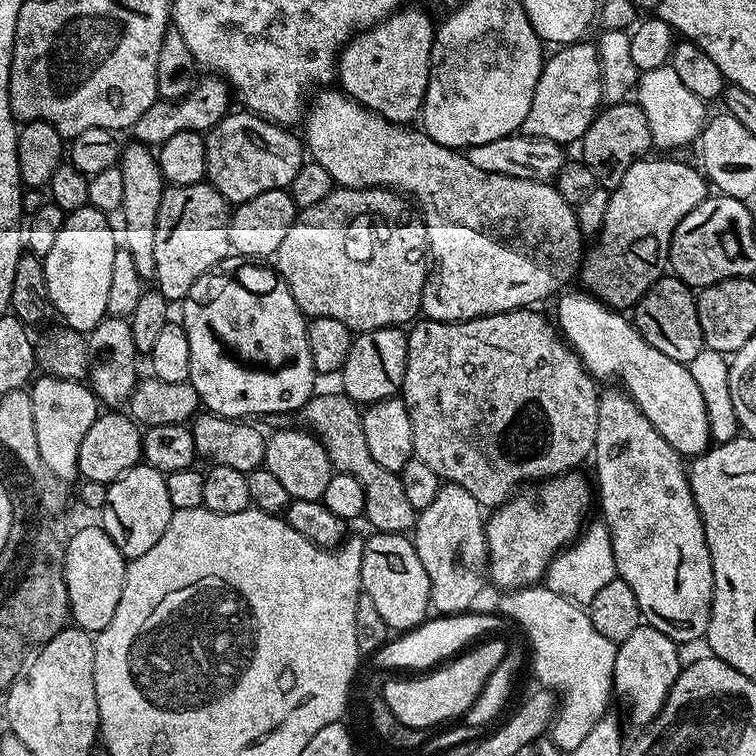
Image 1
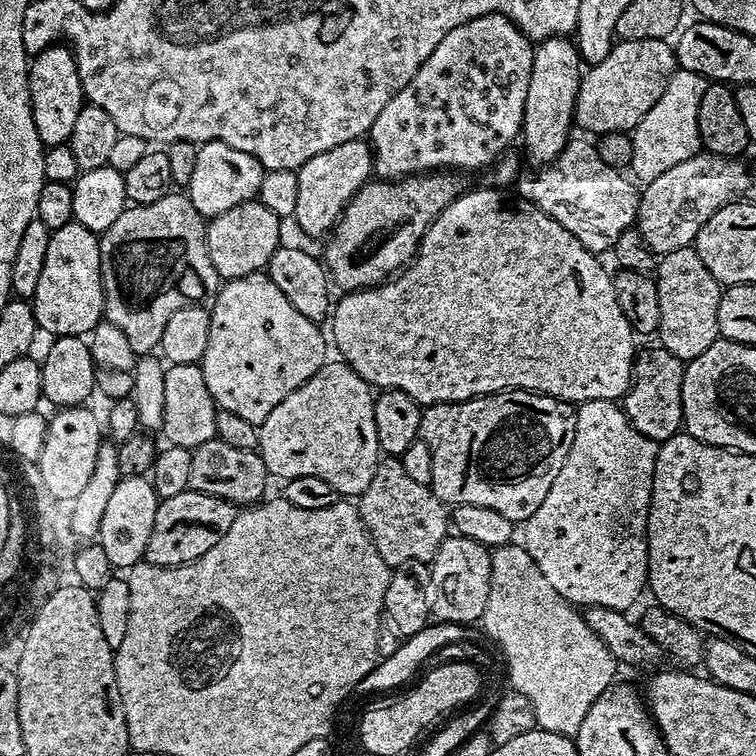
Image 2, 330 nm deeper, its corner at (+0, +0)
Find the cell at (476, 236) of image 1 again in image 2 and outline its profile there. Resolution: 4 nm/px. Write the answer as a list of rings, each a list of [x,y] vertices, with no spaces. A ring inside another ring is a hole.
[[[701,151],[694,158],[686,158],[686,162],[678,162],[666,174],[647,181],[640,192],[635,222],[641,241],[655,254],[695,245],[698,230],[747,189],[750,173],[740,163],[736,158]]]

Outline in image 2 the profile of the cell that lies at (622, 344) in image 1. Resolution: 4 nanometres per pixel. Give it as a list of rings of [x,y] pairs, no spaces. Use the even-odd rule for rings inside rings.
[[[487,186],[488,188],[480,188],[477,192],[465,191],[456,197],[454,202],[450,202],[450,206],[446,206],[446,210],[442,210],[442,214],[438,214],[438,218],[426,230],[426,234],[422,238],[420,248],[416,255],[412,257],[412,263],[407,265],[399,274],[387,279],[382,284],[377,284],[374,288],[362,288],[359,292],[344,292],[343,295],[335,301],[334,307],[330,312],[330,325],[332,324],[332,336],[330,332],[330,340],[336,348],[341,352],[343,363],[349,364],[354,371],[360,375],[373,389],[387,390],[393,388],[402,394],[410,394],[410,398],[414,398],[417,404],[427,406],[429,404],[453,404],[454,402],[462,402],[463,400],[473,400],[475,396],[488,396],[492,392],[506,392],[509,388],[525,388],[528,392],[541,392],[543,396],[553,396],[559,400],[569,402],[583,402],[585,400],[614,400],[619,401],[628,392],[628,387],[632,384],[632,365],[638,351],[638,340],[632,331],[630,322],[626,322],[626,314],[622,314],[622,306],[618,306],[618,298],[614,298],[614,286],[612,285],[612,276],[602,265],[599,264],[597,257],[590,251],[586,250],[586,246],[582,246],[582,242],[578,242],[578,238],[574,238],[574,234],[570,234],[570,230],[566,230],[558,222],[554,222],[554,218],[550,218],[541,208],[536,207],[531,200],[516,196],[507,196],[507,191],[501,190],[496,186]]]

